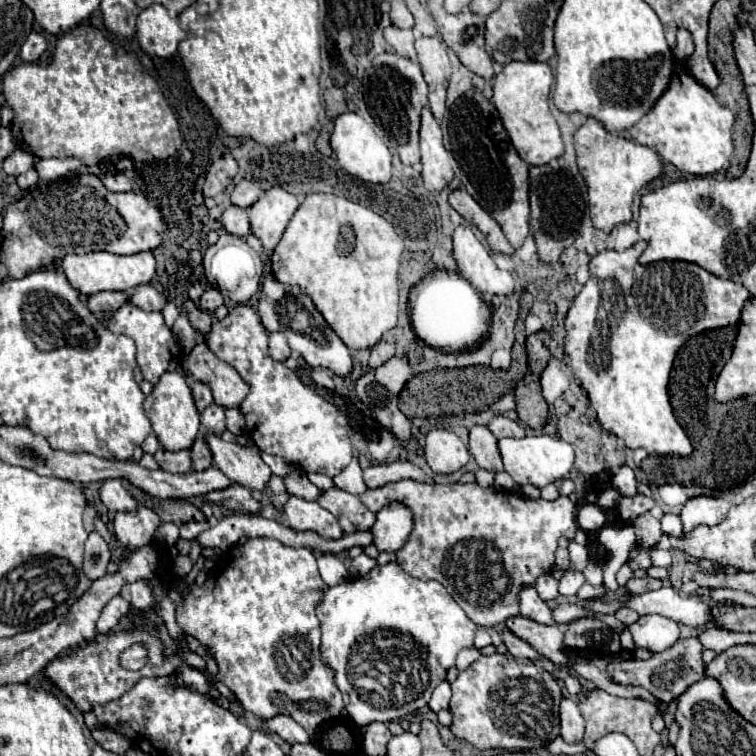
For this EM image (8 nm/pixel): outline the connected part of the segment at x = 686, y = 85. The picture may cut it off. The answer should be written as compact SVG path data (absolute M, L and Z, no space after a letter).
M678 62L666 92L628 132L638 144L654 148L678 170L696 176L710 176L730 166L734 120L736 114L720 106L712 92L704 88L682 62Z

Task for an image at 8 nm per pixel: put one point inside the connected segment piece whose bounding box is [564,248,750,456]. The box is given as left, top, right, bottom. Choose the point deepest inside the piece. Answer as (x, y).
(623, 331)

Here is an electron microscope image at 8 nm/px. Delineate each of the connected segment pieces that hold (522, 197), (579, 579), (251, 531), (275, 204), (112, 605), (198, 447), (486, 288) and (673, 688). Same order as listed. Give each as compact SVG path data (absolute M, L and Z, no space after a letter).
M470 88L450 106L450 144L452 154L460 168L464 170L472 188L468 194L502 226L514 248L524 244L528 236L528 218L530 218L530 202L528 202L528 164L514 150L498 110L494 104L478 90Z
M570 568L570 570L564 572L564 576L562 576L562 580L560 580L560 594L562 594L562 596L574 596L584 582L586 582L584 574Z
M234 514L234 516L226 516L220 522L214 522L208 530L200 532L194 542L198 542L202 548L220 548L220 550L228 550L232 548L242 536L248 538L256 538L256 536L268 536L268 538L276 538L278 542L286 544L286 546L294 546L294 548L310 548L312 552L342 552L342 550L350 550L352 546L368 546L372 544L372 534L368 532L354 532L354 534L344 534L338 540L324 540L322 536L318 536L316 532L296 532L284 524L278 524L274 520L266 520L260 516L250 516L250 514Z
M272 188L248 208L252 234L262 240L266 252L272 252L276 248L298 206L300 202L296 196L288 194L282 188Z
M114 596L102 610L98 622L96 622L96 630L100 634L108 634L116 624L122 622L122 618L130 612L130 604L128 600L124 600L122 596Z
M198 436L194 446L190 448L192 452L192 462L194 462L194 468L196 470L206 470L212 466L212 452L208 448L208 442L204 436Z
M458 226L452 234L454 240L454 258L458 262L460 274L482 294L510 296L516 288L514 276L506 270L500 270L488 250L480 244L474 232L468 226Z
M684 638L678 640L672 648L654 654L648 660L624 660L624 662L612 662L608 666L614 682L620 684L640 684L652 692L654 698L662 702L670 702L678 698L690 684L698 682L702 678L702 644L698 638Z

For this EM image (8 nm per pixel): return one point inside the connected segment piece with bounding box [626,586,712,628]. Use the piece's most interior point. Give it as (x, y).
(693, 611)

